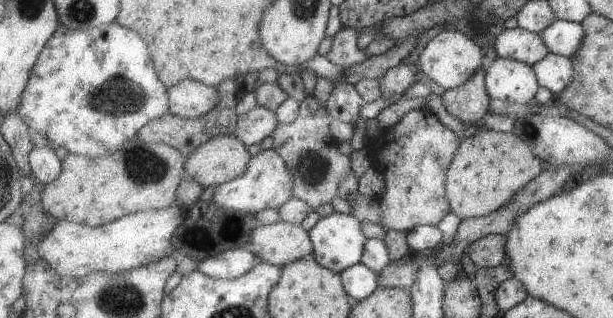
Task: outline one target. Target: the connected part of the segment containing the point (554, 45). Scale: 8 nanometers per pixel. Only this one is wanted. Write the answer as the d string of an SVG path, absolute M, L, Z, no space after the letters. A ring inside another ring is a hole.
M557 20L541 33L550 51L565 57L573 57L585 39L585 27L582 22Z

